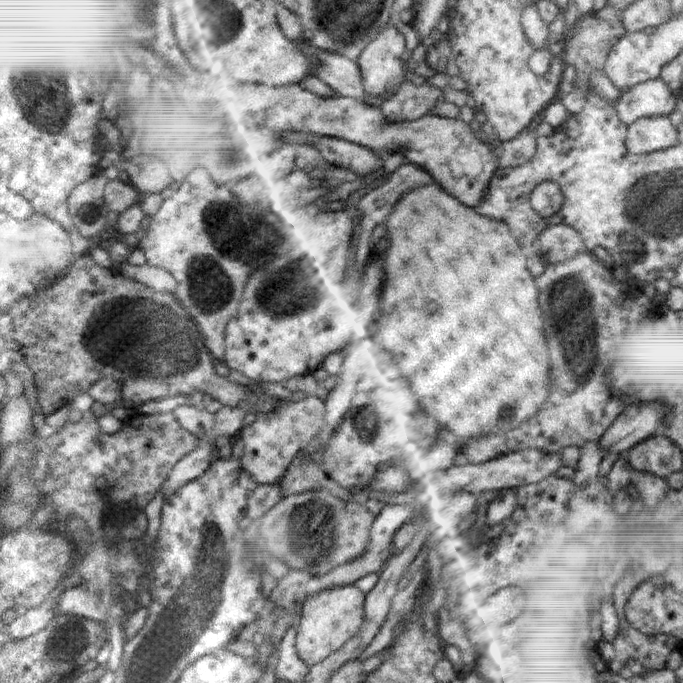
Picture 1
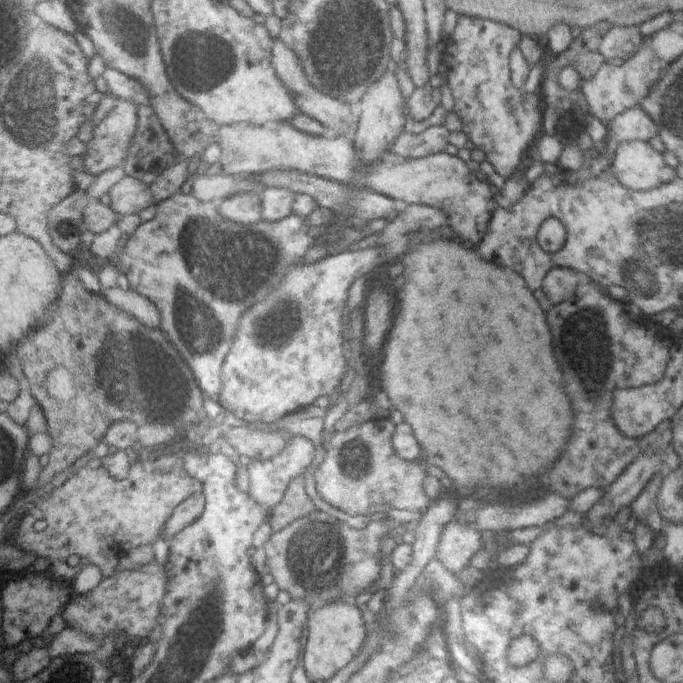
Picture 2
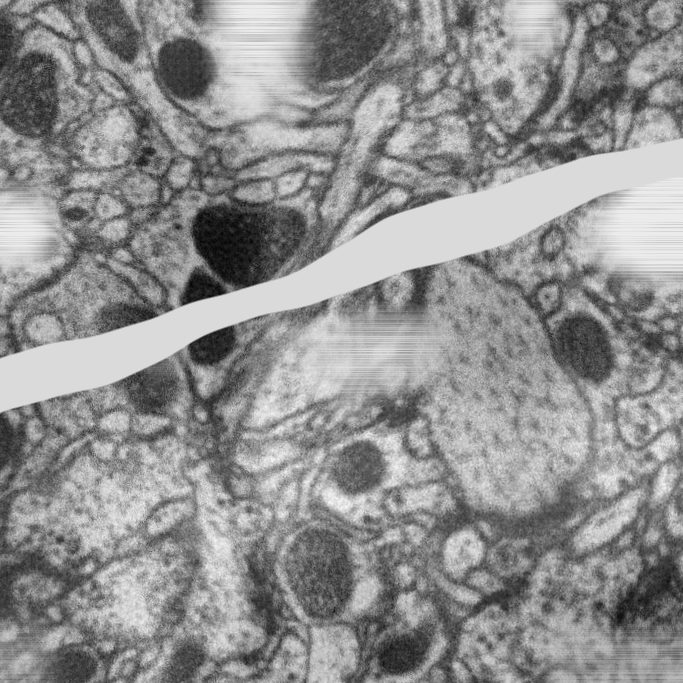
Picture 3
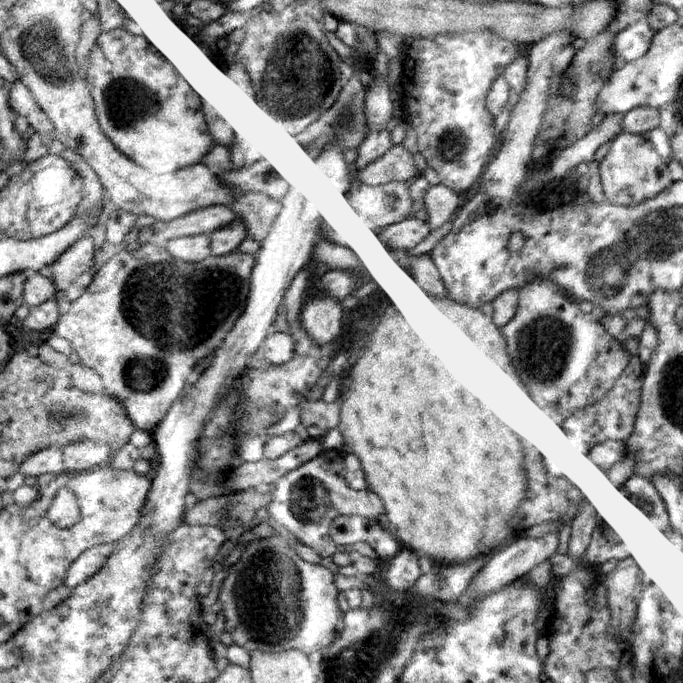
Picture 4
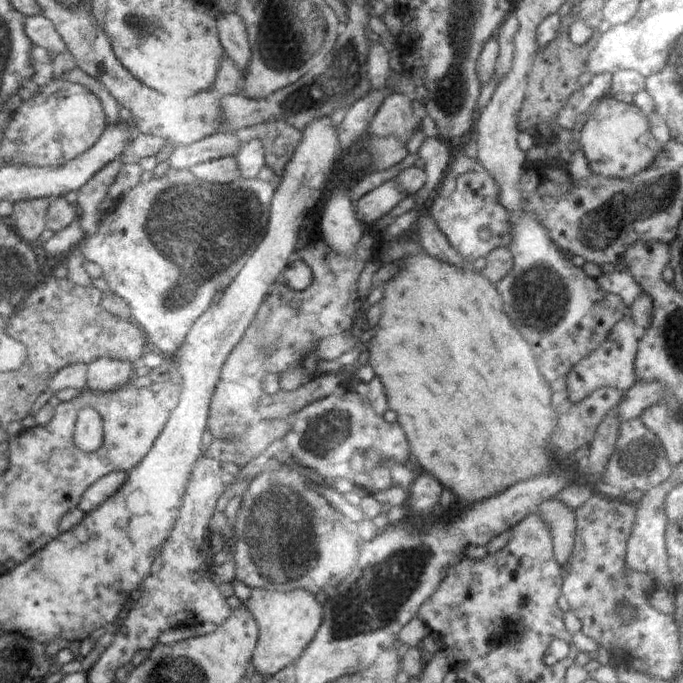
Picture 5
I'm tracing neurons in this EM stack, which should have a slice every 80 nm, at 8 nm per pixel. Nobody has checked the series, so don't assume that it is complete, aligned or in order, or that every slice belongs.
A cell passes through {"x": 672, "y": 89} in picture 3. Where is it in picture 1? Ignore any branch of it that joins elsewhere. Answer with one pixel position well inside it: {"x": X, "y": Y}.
{"x": 653, "y": 99}

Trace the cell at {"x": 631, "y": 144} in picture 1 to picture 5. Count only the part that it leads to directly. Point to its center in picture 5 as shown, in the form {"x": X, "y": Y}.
{"x": 618, "y": 140}

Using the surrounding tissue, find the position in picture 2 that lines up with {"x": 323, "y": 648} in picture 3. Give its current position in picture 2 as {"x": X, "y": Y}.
{"x": 323, "y": 630}

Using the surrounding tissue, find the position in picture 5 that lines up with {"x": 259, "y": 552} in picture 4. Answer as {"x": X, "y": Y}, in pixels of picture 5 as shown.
{"x": 268, "y": 487}

